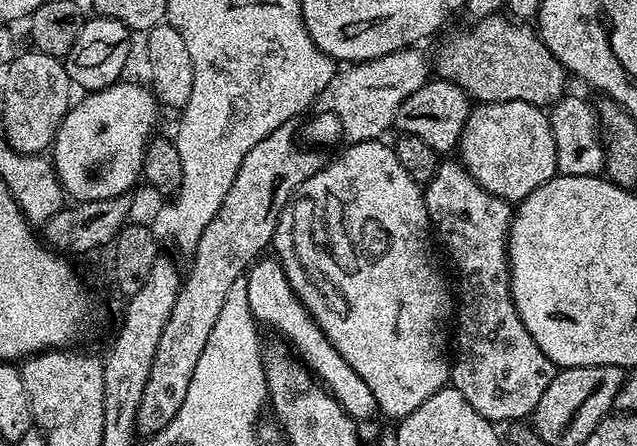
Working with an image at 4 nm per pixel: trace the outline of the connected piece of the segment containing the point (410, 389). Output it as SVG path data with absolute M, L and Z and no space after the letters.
M394 153L340 155L333 163L332 160L325 162L323 169L305 181L281 209L276 231L272 234L270 247L290 281L290 289L294 289L298 301L320 327L330 345L342 355L346 365L350 365L350 369L354 369L354 373L358 373L358 377L370 385L377 408L381 412L385 411L393 421L405 419L414 413L414 409L418 409L418 405L422 405L422 401L426 401L426 397L438 393L450 383L450 324L454 319L454 295L453 292L452 295L448 292L448 283L444 280L443 273L434 264L428 263L428 258L432 255L432 243L434 247L434 235L430 230L421 184L414 182L406 169L398 165L398 157Z

